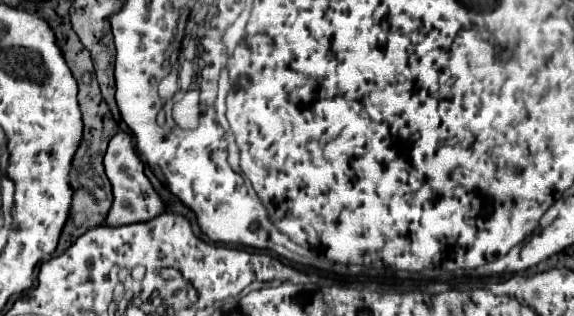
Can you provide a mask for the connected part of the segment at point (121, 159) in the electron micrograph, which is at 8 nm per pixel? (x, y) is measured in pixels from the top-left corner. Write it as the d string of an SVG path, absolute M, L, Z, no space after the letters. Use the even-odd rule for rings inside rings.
M119 130L109 142L109 148L107 148L107 154L105 154L105 172L107 172L107 178L113 186L113 196L115 196L113 208L107 216L107 224L117 224L119 226L119 222L121 224L145 222L145 220L155 218L166 210L167 206L165 206L157 192L153 190L149 178L143 172L143 162L137 156L137 152L133 150L131 136L123 130Z

